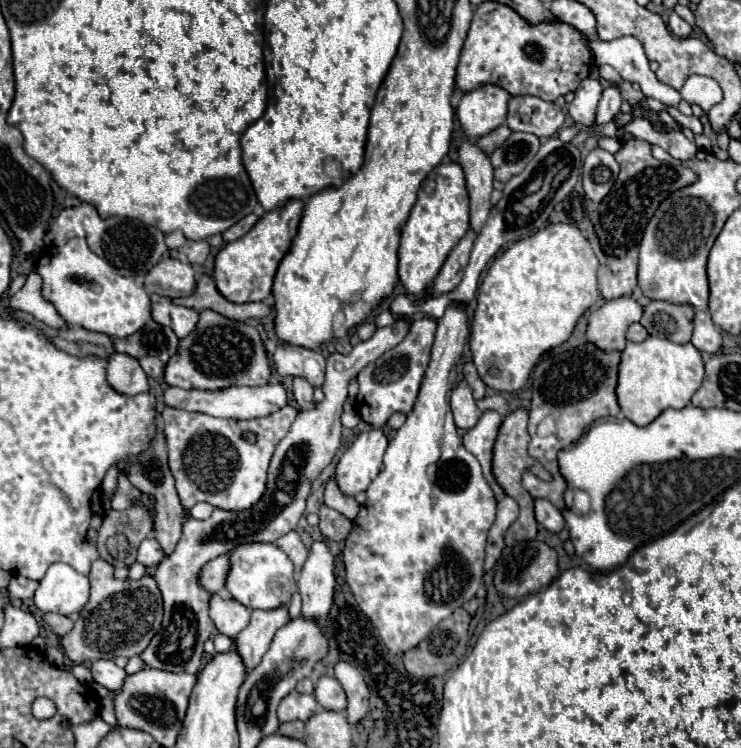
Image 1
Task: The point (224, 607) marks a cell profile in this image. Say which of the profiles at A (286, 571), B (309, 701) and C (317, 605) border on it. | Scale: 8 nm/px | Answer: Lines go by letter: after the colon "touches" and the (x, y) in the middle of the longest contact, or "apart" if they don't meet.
A: touches (237, 601)
B: apart
C: apart

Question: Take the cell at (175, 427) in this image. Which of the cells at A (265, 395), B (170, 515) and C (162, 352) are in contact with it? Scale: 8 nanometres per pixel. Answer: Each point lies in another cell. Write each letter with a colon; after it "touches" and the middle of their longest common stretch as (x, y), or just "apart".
A: touches (224, 417)
B: touches (170, 469)
C: apart

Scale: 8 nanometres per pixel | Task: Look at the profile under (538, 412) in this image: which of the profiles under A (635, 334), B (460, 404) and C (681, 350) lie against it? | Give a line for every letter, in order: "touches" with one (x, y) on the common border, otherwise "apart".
A: apart
B: apart
C: touches (616, 385)

